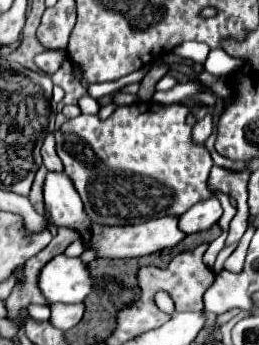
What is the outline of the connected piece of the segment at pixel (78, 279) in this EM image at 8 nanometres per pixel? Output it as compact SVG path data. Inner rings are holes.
M64 254L52 258L40 270L40 292L48 304L82 302L92 288L102 288L108 294L120 294L124 290L124 286L112 278L102 278L102 282L98 282L90 276L80 258L68 258Z

